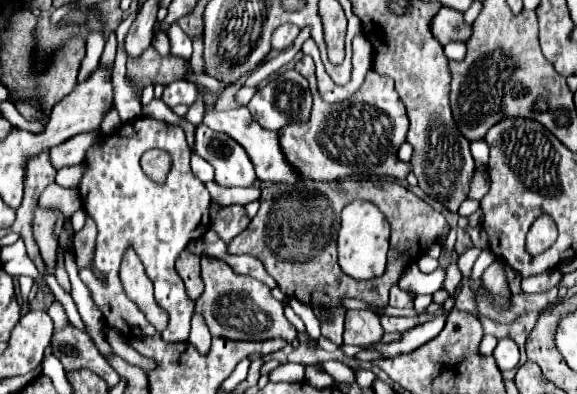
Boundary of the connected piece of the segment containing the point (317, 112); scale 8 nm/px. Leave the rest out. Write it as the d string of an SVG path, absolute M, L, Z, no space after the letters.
M302 56L296 70L310 80L314 106L308 124L288 124L280 130L280 146L302 178L334 182L350 176L392 176L406 178L412 170L410 162L398 158L398 148L406 140L406 108L396 96L390 78L370 70L360 92L346 102L328 104L320 98L316 86L316 66L312 56Z

